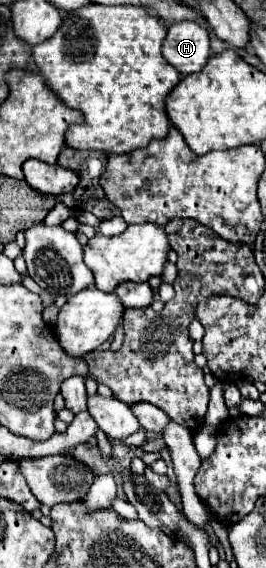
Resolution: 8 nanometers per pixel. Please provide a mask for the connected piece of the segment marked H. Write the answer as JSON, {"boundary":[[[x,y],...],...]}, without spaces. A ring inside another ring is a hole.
{"boundary":[[[191,21],[173,23],[163,41],[163,57],[181,73],[199,73],[209,61],[209,35]]]}

